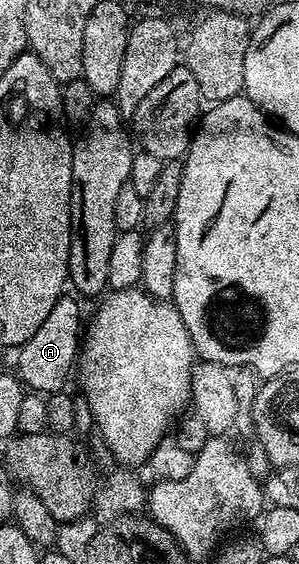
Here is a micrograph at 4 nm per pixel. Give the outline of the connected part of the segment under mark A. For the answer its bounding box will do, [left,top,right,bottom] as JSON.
[17,296,85,396]

